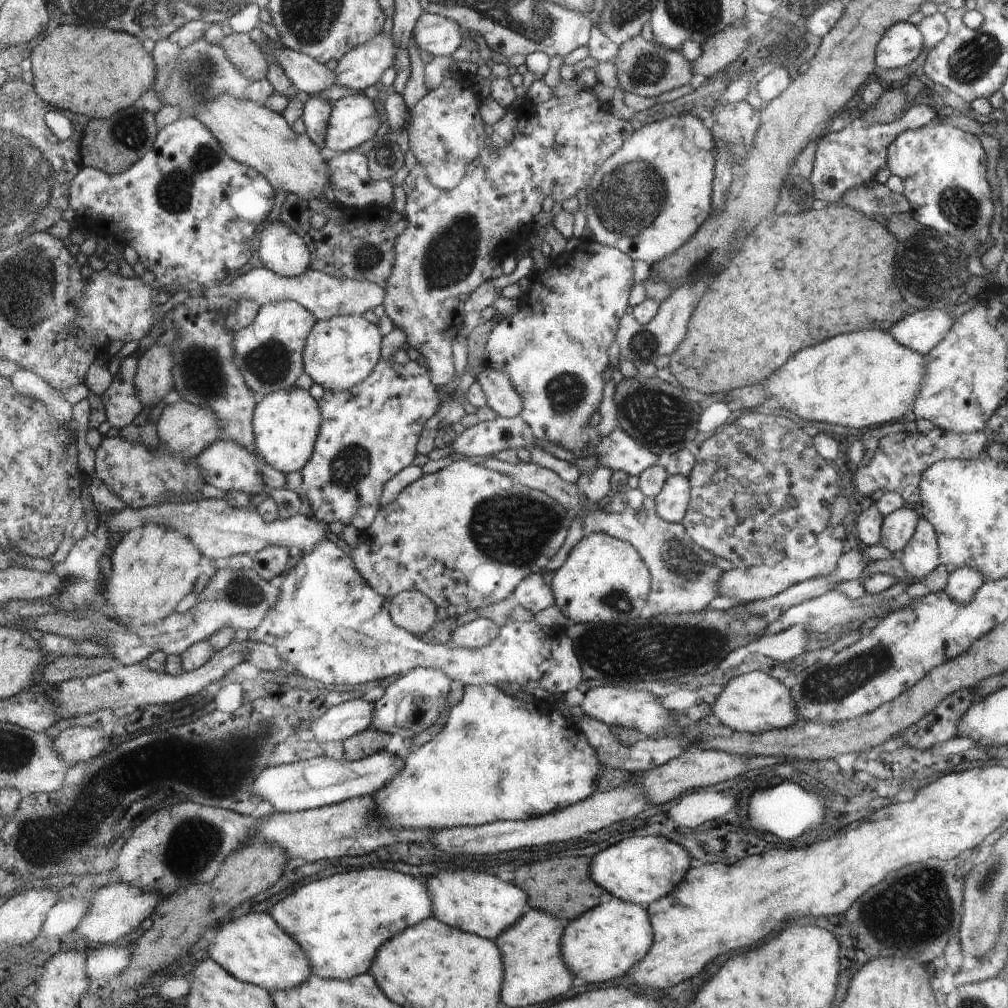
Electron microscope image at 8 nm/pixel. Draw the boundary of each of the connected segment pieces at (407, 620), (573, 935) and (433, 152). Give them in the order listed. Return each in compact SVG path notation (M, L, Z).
M402 591L392 597L389 613L398 627L419 636L436 622L436 604L418 591Z
M607 897L594 909L566 925L562 954L571 971L588 984L612 982L646 958L653 944L653 929L646 906Z
M446 77L438 88L429 90L414 108L409 110L409 149L428 170L430 180L442 190L452 190L461 184L470 166L486 146L484 124L478 114L478 98L468 84L470 80Z

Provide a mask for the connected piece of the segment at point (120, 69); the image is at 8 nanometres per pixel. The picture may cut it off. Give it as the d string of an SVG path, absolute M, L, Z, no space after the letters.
M86 24L60 25L50 32L33 51L32 71L38 92L52 105L62 111L72 111L91 119L109 119L124 109L140 103L140 98L155 88L157 70L154 56L142 44L140 37L126 31L108 27L90 27Z

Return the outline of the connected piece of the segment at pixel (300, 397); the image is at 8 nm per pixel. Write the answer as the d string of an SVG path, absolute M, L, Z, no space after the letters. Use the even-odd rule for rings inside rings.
M294 386L292 389L279 390L265 397L259 397L256 408L253 410L253 433L256 435L256 452L262 460L266 461L276 470L282 471L285 475L291 472L301 472L305 464L312 456L316 436L320 428L320 410L316 400L306 392L305 389Z

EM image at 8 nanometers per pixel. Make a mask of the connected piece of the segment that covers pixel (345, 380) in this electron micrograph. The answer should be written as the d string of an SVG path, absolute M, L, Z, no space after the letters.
M336 315L319 319L308 336L304 350L305 372L325 390L347 391L365 381L378 364L380 332L361 315Z

